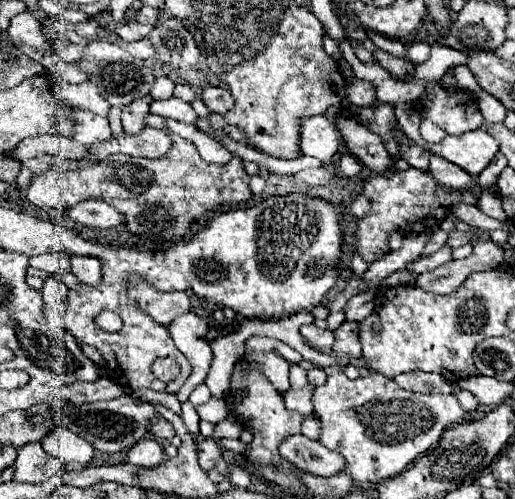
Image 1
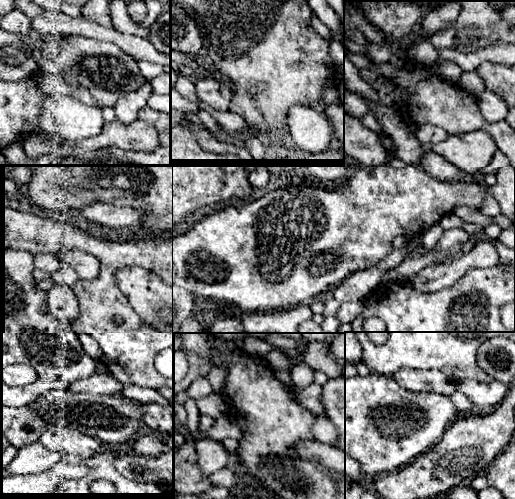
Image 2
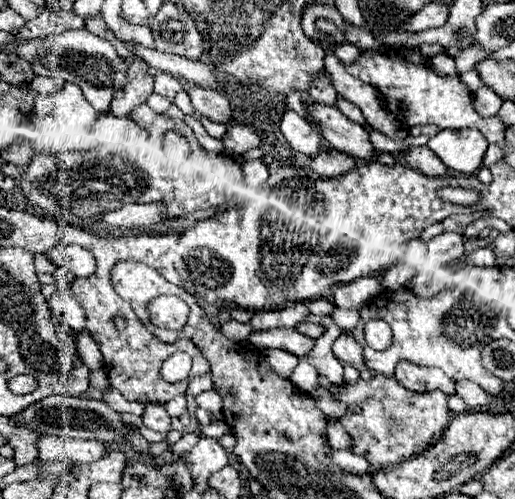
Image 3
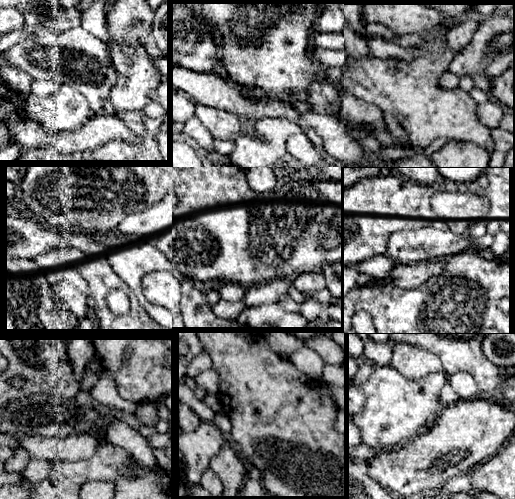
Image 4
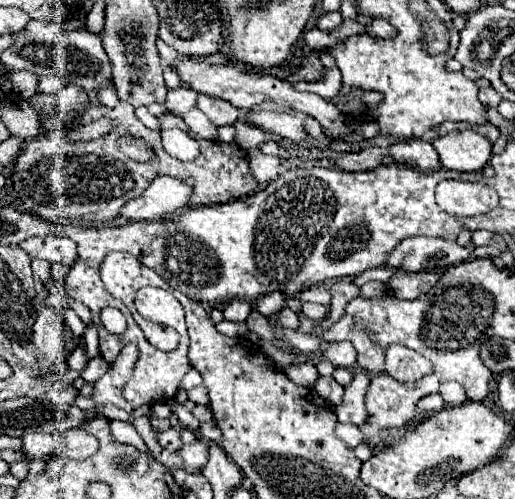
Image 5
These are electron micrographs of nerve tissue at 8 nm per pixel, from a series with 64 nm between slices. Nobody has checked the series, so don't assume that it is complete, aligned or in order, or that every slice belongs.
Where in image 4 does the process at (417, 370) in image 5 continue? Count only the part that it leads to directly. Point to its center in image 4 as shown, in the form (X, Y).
(412, 362)

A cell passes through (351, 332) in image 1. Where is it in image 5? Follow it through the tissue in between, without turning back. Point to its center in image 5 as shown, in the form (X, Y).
(342, 355)

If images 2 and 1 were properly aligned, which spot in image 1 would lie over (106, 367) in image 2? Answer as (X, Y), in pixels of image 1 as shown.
(103, 373)

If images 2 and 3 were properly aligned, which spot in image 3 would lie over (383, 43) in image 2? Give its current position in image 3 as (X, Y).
(376, 40)

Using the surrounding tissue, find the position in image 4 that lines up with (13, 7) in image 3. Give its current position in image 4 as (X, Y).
(13, 9)

